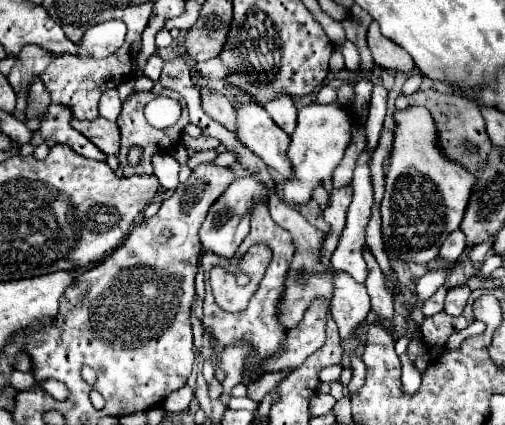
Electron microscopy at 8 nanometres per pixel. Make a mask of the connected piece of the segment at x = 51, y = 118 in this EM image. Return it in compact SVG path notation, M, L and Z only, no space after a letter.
M51 103L44 116L38 118L40 122L40 134L46 142L54 142L54 144L68 144L74 152L82 154L84 158L92 158L92 160L106 160L106 156L102 156L102 152L98 152L98 148L94 148L94 144L90 144L86 140L86 136L82 136L78 130L74 130L70 126L70 118L72 118L71 110L60 106L60 104Z

